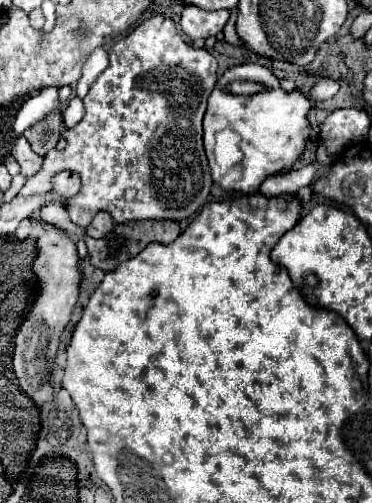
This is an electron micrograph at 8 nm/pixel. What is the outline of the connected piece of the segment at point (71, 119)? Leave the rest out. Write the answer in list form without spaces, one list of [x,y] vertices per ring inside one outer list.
[[[73,97],[67,105],[67,109],[63,111],[63,121],[65,121],[65,127],[75,127],[85,115],[85,107],[83,107],[83,101],[79,97]]]

